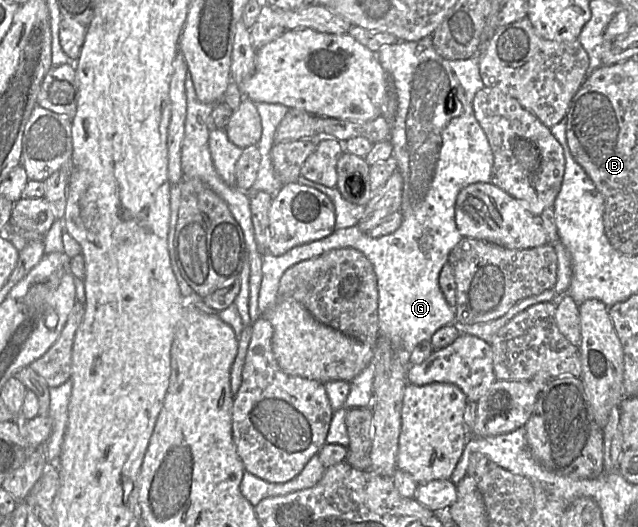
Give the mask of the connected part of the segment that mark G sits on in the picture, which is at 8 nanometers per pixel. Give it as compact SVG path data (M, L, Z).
M427 36L416 42L398 41L383 45L377 51L377 58L385 74L392 79L398 100L397 113L391 126L390 142L393 146L392 158L395 169L403 178L402 199L399 211L402 223L393 233L371 238L362 232L357 224L364 213L364 206L346 201L336 187L329 188L299 176L297 182L319 190L333 203L335 208L335 230L329 236L307 244L296 246L281 256L259 252L250 212L250 196L236 186L226 184L217 173L209 150L207 120L216 103L202 103L197 98L191 74L187 69L185 79L186 120L181 147L181 168L183 177L196 177L204 182L227 204L234 219L240 225L250 262L249 277L249 315L252 321L267 313L278 302L278 287L283 273L291 266L324 255L332 250L353 248L362 252L372 263L377 278L378 290L378 335L387 337L393 352L403 349L411 354L416 345L430 340L441 327L455 323L455 308L448 305L440 289L438 278L451 250L463 238L455 222L455 204L458 193L473 183L491 182L494 156L487 136L475 118L473 99L478 91L485 87L479 70L479 58L472 56L465 60L446 60L434 49L432 37Z

